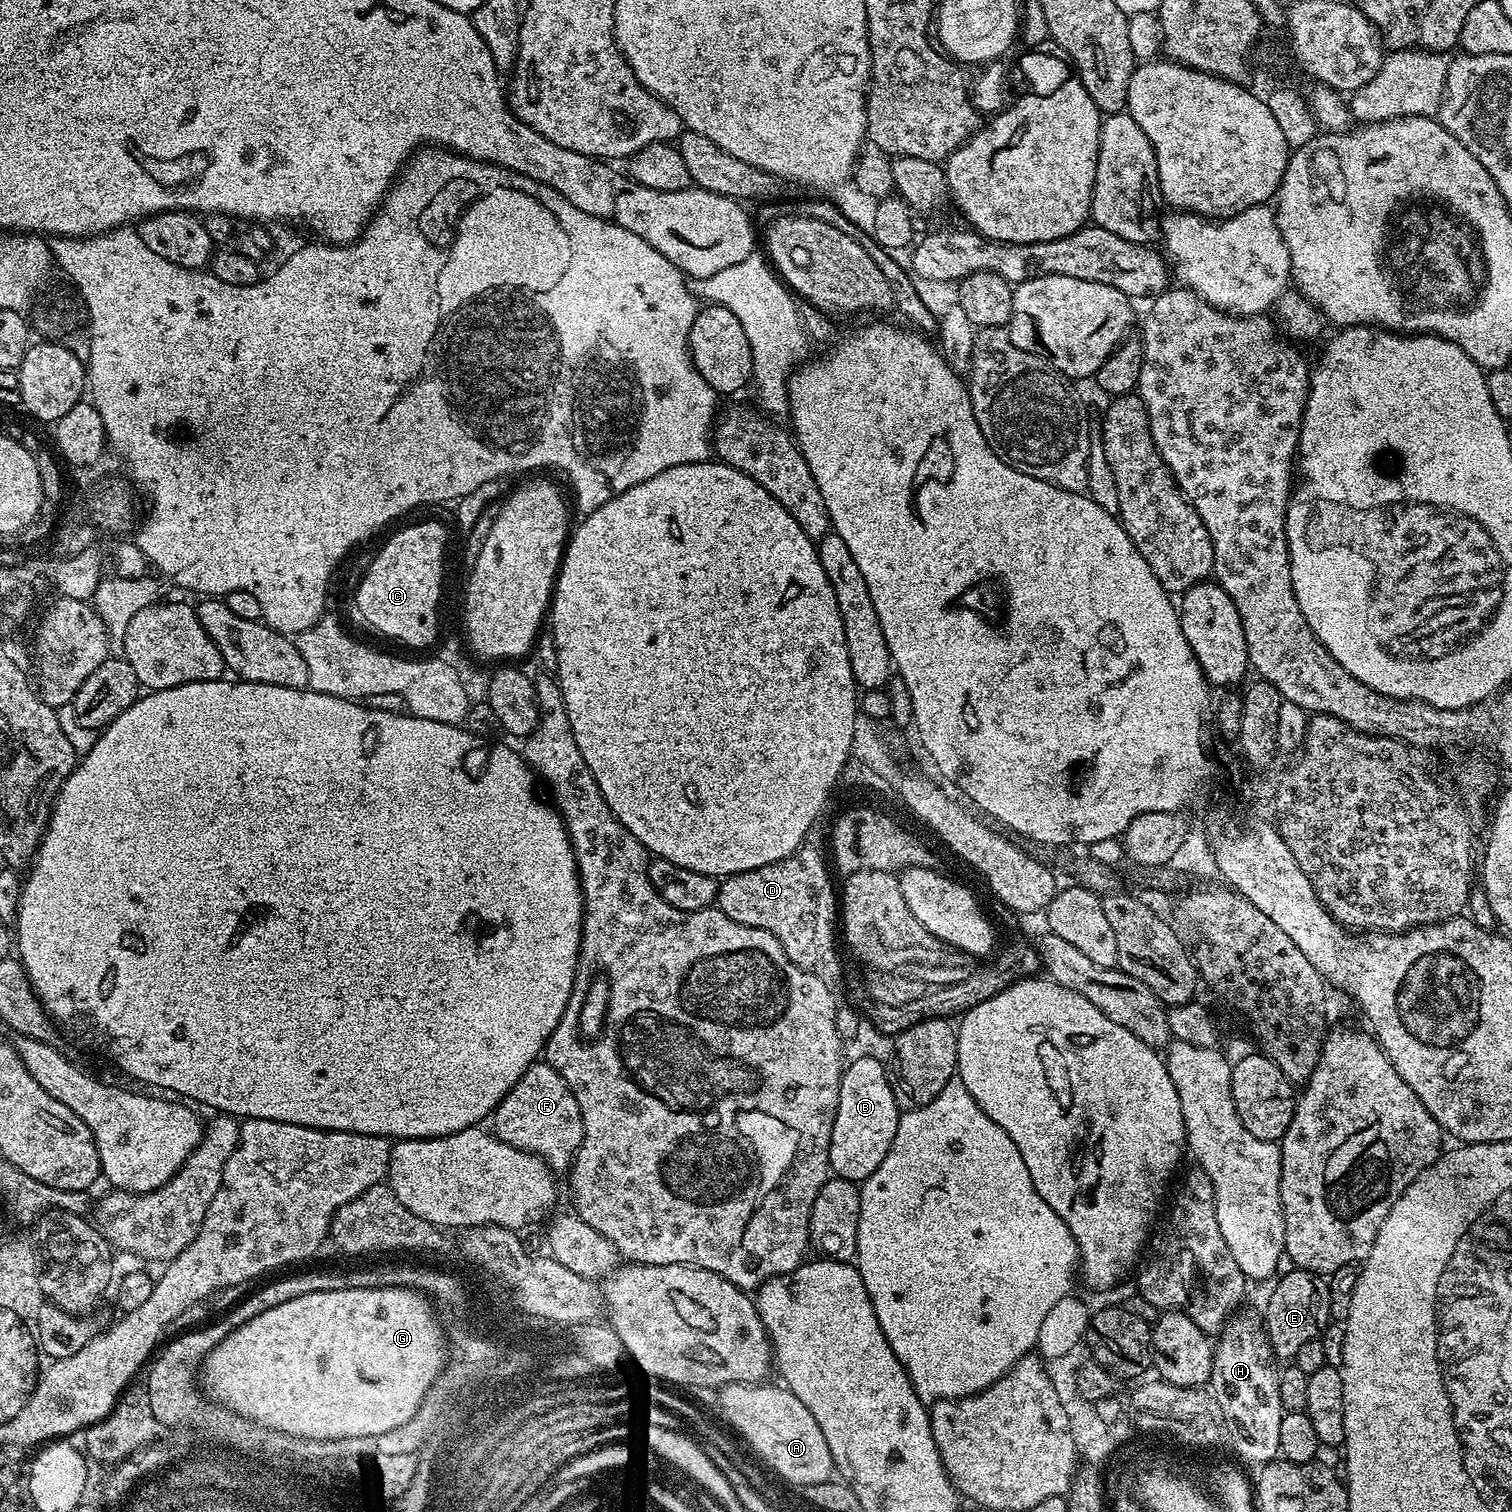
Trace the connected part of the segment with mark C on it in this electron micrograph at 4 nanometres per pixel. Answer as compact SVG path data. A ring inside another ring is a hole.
M424 520L394 533L377 550L372 565L365 570L356 588L356 608L374 631L412 648L424 648L435 642L436 631L440 628L440 587L444 584L444 547L447 544L447 530L436 520Z

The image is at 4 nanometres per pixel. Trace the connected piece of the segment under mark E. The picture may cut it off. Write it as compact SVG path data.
M1303 1270L1279 1277L1272 1286L1268 1305L1262 1315L1264 1333L1268 1335L1272 1355L1277 1361L1288 1362L1296 1357L1305 1342L1319 1340L1324 1328L1330 1323L1330 1290L1323 1275Z

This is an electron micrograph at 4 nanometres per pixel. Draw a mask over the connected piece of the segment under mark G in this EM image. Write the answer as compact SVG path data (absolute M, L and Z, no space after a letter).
M351 1288L350 1290L326 1290L302 1294L302 1298L290 1298L282 1306L274 1306L258 1314L242 1326L238 1326L224 1341L218 1342L202 1365L204 1388L208 1391L207 1399L217 1405L223 1405L236 1416L253 1420L264 1428L285 1432L305 1438L323 1438L327 1441L359 1442L364 1437L375 1438L408 1423L414 1418L425 1395L445 1369L446 1348L444 1352L444 1332L436 1321L437 1313L430 1312L414 1288Z

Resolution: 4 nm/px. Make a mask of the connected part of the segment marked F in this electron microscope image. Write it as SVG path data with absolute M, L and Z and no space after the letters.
M547 1062L530 1065L526 1074L514 1082L506 1098L502 1098L497 1106L495 1120L494 1134L499 1140L520 1152L539 1156L556 1174L567 1173L571 1169L572 1159L582 1146L582 1110L578 1110L578 1102L574 1102L574 1094L570 1094L570 1086L566 1086L562 1074Z

